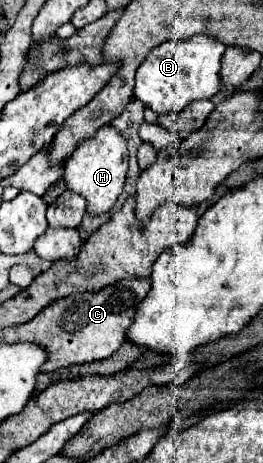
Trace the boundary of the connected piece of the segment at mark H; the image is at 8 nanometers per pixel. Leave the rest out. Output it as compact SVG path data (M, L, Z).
M106 124L102 126L92 138L82 140L78 148L72 152L72 156L66 160L64 168L64 180L66 186L74 192L80 192L88 200L88 212L90 214L102 214L112 208L116 198L122 194L126 170L128 170L128 146L124 136L118 128Z

